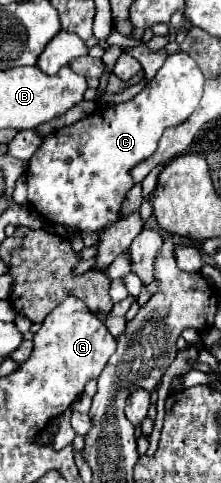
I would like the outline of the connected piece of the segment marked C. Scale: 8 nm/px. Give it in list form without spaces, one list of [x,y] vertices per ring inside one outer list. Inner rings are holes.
[[[185,52],[171,54],[153,80],[129,102],[107,106],[71,126],[43,138],[27,166],[27,200],[47,222],[59,222],[79,232],[101,232],[121,218],[125,194],[131,190],[131,170],[147,160],[165,128],[181,124],[199,104],[203,74]]]

